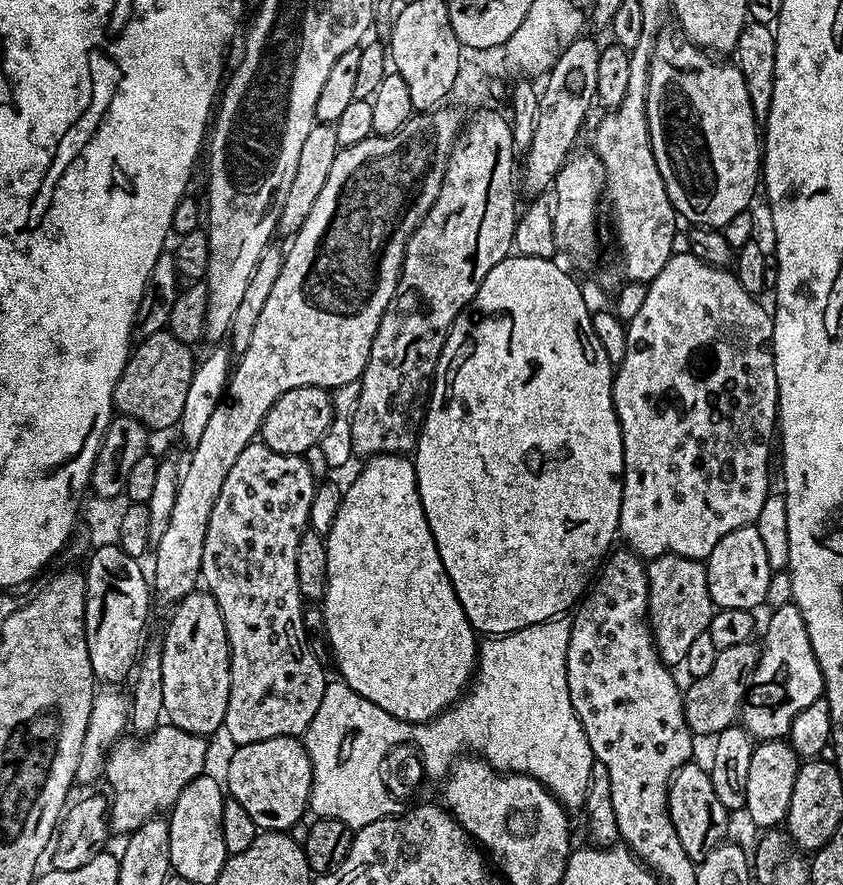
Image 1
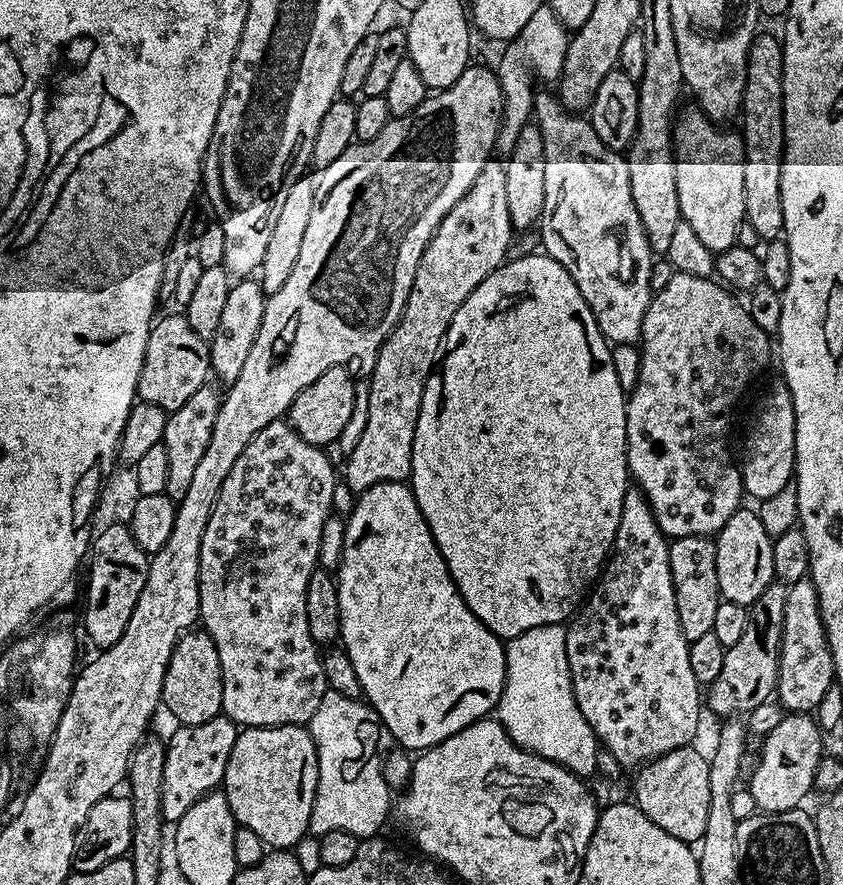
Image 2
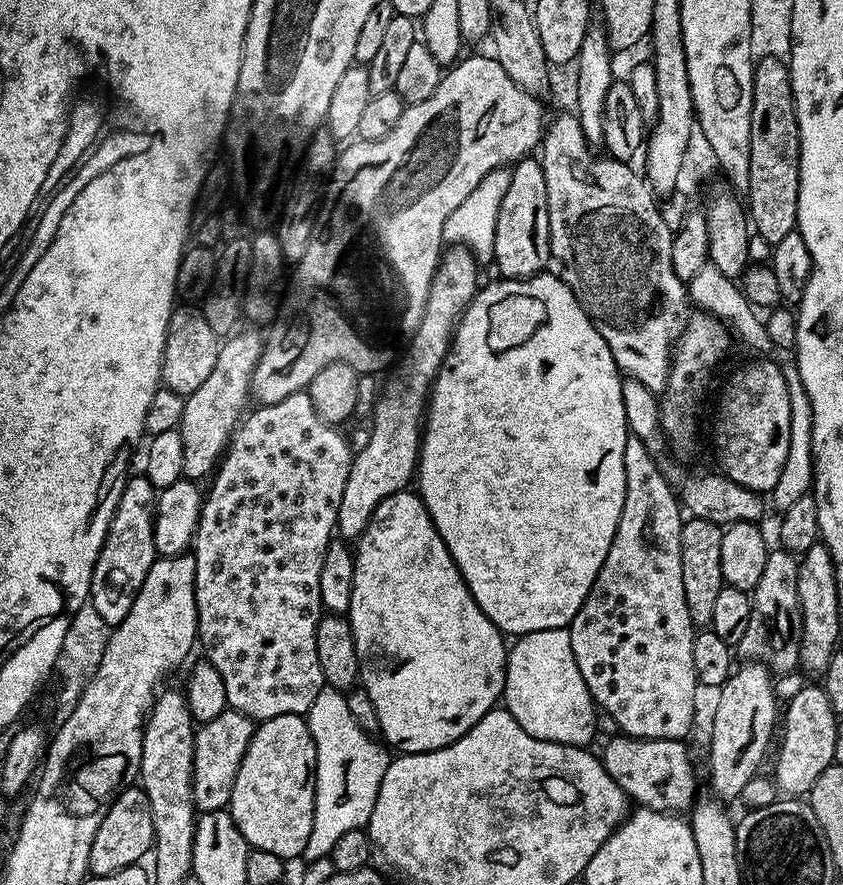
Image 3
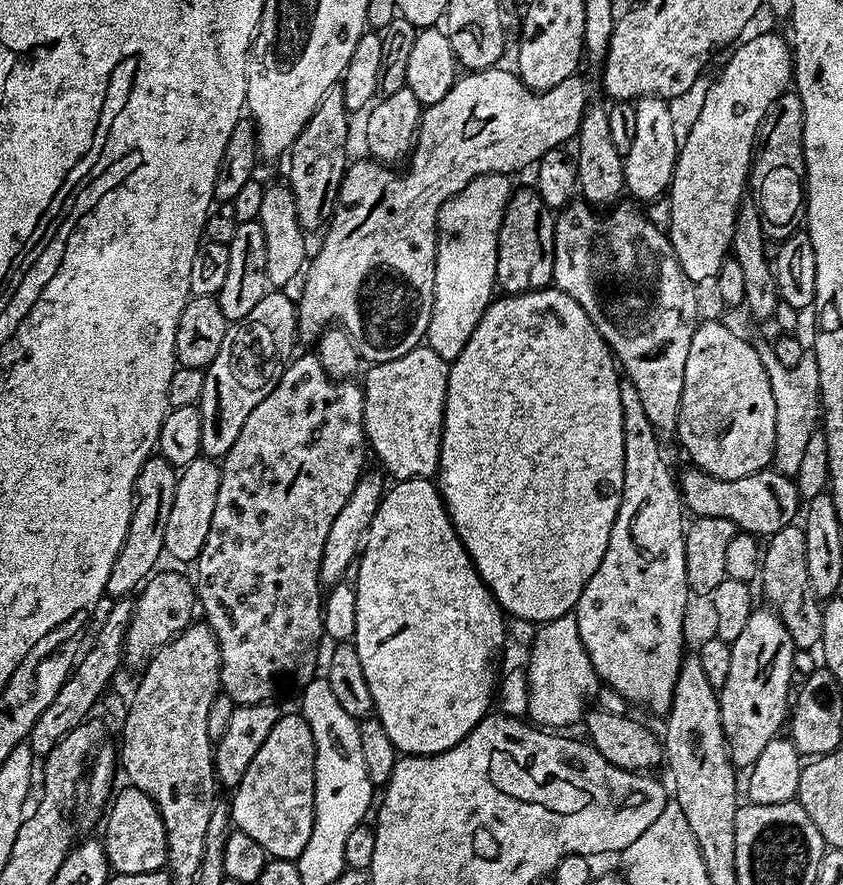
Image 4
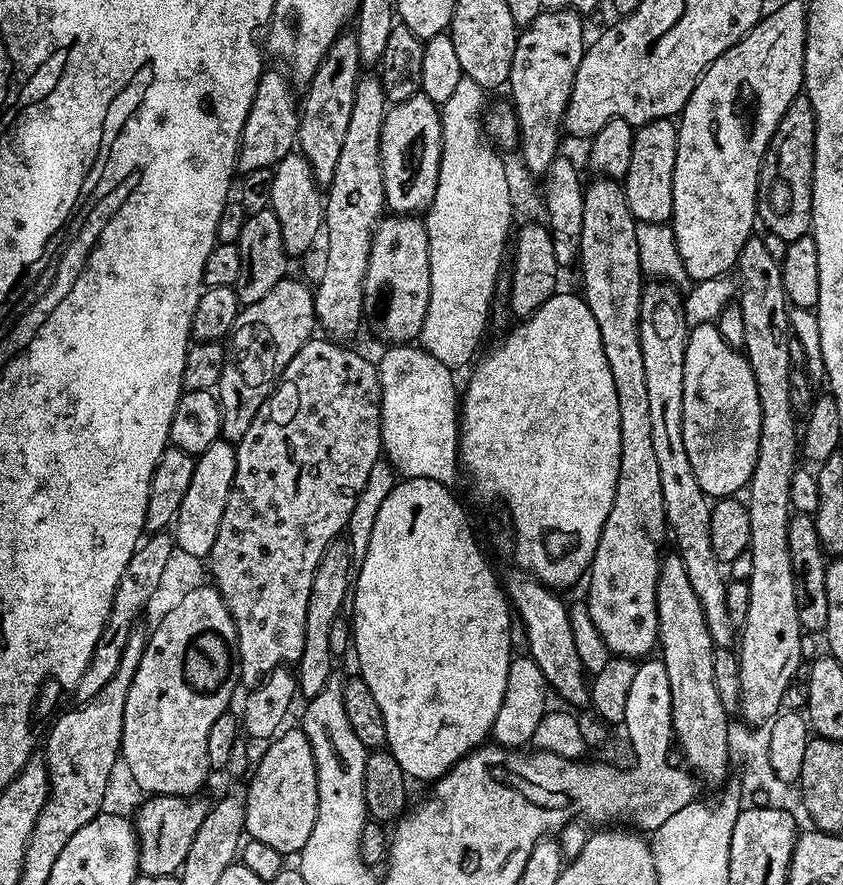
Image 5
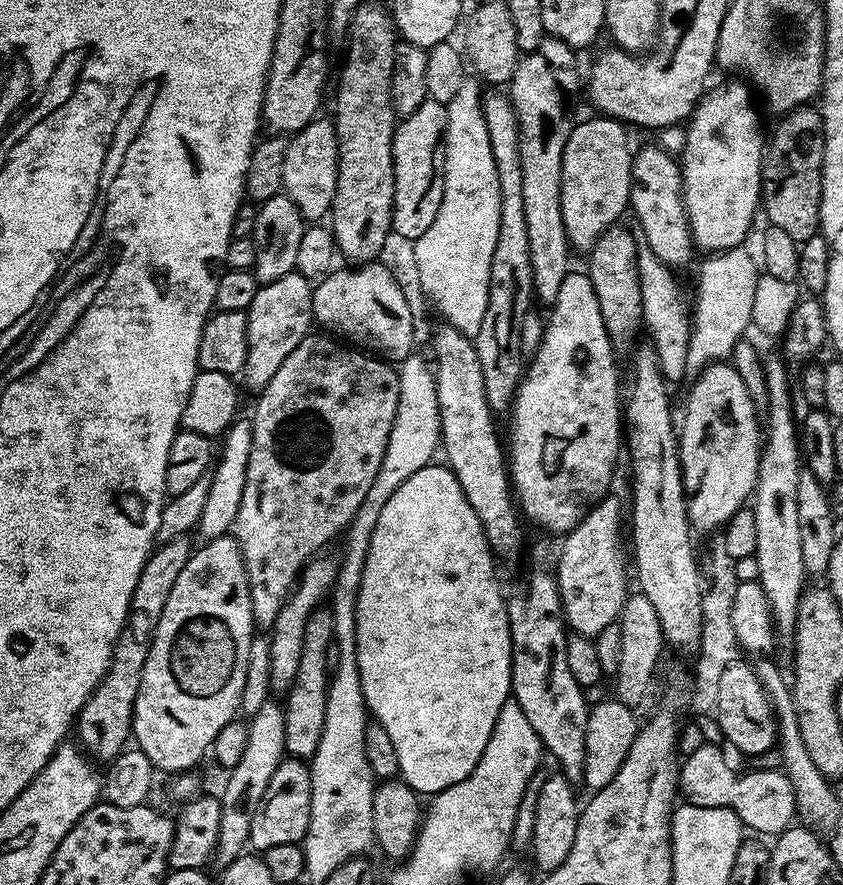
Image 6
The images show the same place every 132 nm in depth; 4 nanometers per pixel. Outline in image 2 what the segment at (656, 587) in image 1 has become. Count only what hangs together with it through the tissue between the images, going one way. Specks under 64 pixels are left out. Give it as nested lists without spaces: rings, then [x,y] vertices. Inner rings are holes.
[[[678,536],[668,545],[670,570],[674,582],[674,602],[682,634],[690,642],[712,631],[714,617],[721,602],[716,565],[716,541],[707,536]]]

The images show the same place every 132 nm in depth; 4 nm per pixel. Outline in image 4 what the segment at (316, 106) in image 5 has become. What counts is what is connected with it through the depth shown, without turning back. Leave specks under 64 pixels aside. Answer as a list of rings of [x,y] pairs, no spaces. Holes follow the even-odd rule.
[[[339,86],[332,88],[318,102],[318,110],[310,114],[310,122],[302,126],[302,134],[292,143],[287,153],[288,180],[287,187],[294,194],[294,210],[298,210],[298,222],[305,234],[319,233],[327,225],[333,208],[336,207],[336,195],[340,193],[340,183],[348,171],[348,120],[350,113],[342,98]]]

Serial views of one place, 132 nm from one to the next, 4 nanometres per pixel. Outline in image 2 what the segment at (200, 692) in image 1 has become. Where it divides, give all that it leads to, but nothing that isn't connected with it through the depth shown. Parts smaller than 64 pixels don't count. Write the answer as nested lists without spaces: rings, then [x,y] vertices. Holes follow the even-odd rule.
[[[189,630],[177,640],[174,650],[170,654],[170,662],[164,679],[163,707],[174,719],[180,720],[181,725],[205,724],[222,712],[222,670],[218,662],[218,646],[210,638],[210,634],[203,630]]]

